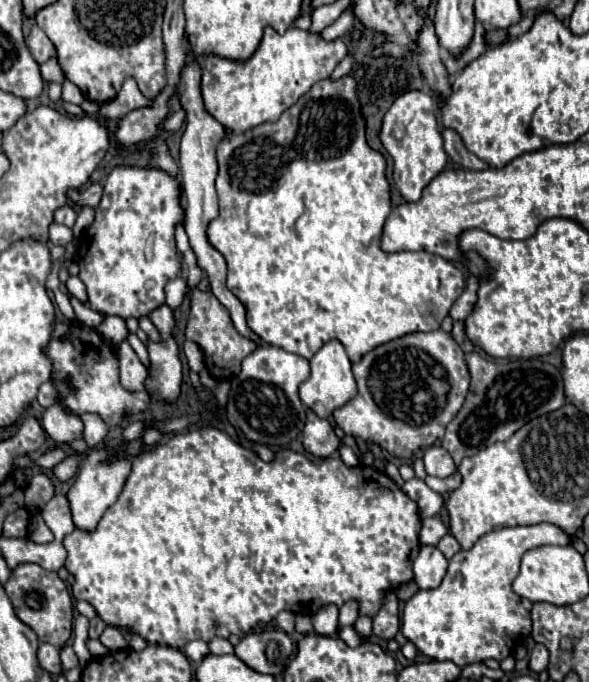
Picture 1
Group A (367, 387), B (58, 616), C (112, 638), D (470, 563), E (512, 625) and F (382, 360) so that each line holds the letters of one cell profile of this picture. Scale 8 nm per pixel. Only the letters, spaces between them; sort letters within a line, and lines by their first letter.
A F
B
C
D E

